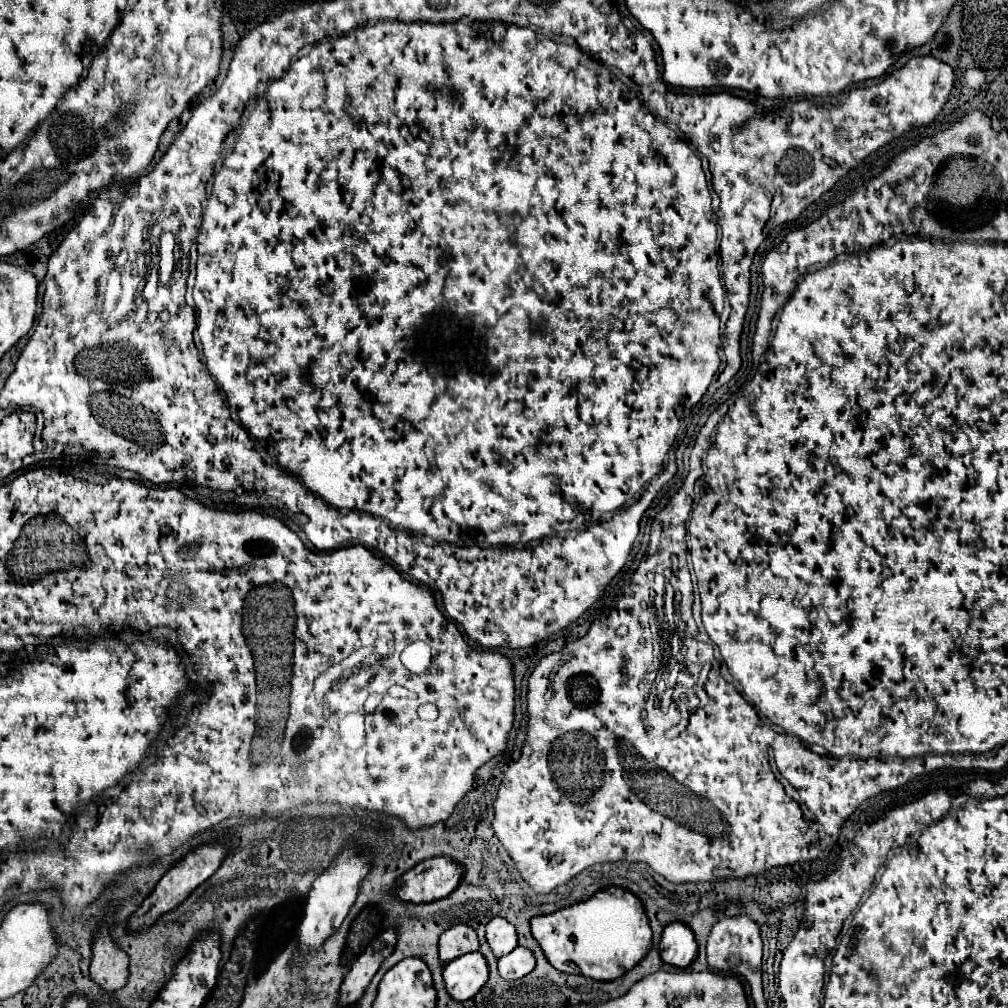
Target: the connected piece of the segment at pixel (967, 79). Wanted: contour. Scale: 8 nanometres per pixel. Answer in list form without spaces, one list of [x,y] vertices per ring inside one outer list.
[[[968,68],[968,70],[964,72],[964,84],[966,84],[968,88],[972,88],[972,90],[980,90],[982,84],[984,84],[984,80],[986,80],[986,76],[984,76],[984,72],[978,70],[978,68]]]

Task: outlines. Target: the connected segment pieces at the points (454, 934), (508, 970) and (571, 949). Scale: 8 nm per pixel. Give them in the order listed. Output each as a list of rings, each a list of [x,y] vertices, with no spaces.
[[[466,924],[452,926],[438,940],[438,958],[444,964],[454,960],[454,958],[458,958],[458,956],[462,956],[462,954],[476,952],[476,950],[478,950],[476,932]]]
[[[514,948],[510,954],[498,958],[498,972],[504,980],[520,980],[534,968],[534,956],[528,948]]]
[[[608,888],[608,890],[596,892],[592,898],[578,902],[574,906],[562,908],[546,916],[536,916],[530,920],[530,932],[540,944],[540,948],[544,950],[546,960],[556,970],[566,974],[582,974],[586,978],[594,978],[602,982],[616,980],[624,976],[626,972],[630,972],[652,948],[652,930],[648,926],[648,918],[644,914],[642,902],[622,888]]]

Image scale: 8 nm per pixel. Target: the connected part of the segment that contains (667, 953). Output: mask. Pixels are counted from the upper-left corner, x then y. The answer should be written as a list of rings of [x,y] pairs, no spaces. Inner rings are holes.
[[[674,922],[664,928],[658,948],[660,958],[676,968],[688,968],[698,954],[698,944],[694,940],[692,930],[680,922]]]

